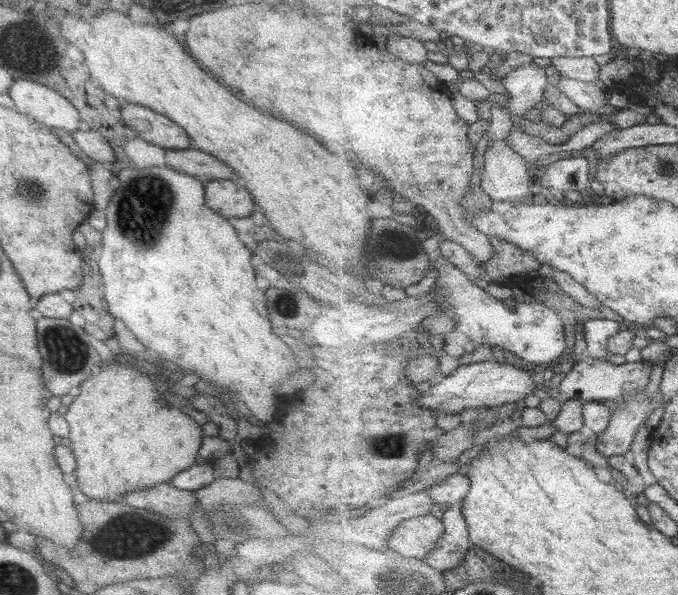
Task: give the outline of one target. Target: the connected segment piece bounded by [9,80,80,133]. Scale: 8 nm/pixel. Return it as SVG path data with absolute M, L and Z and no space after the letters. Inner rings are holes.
M17 80L9 88L9 96L17 112L27 114L35 122L49 128L62 128L68 133L77 129L78 110L57 91L35 84L31 80Z

